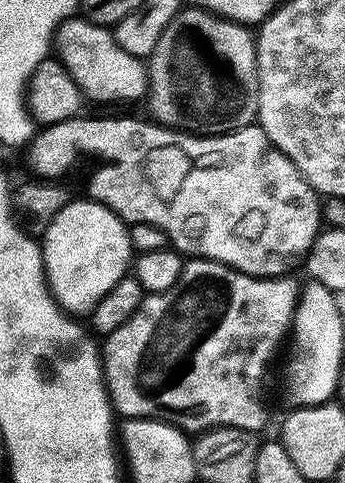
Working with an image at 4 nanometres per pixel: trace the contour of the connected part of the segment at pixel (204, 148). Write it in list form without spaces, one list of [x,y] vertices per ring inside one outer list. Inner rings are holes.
[[[79,116],[68,120],[64,124],[45,127],[35,137],[34,141],[30,143],[28,147],[30,170],[34,173],[31,175],[35,179],[65,179],[65,174],[74,166],[74,154],[87,154],[88,157],[102,162],[98,166],[98,171],[90,178],[89,197],[98,204],[106,206],[117,218],[121,218],[123,222],[130,226],[152,224],[152,228],[160,228],[160,232],[164,232],[170,237],[171,247],[187,259],[219,262],[225,266],[231,266],[233,270],[238,270],[241,274],[247,274],[253,278],[284,278],[293,275],[295,273],[294,269],[297,266],[299,269],[305,263],[306,258],[309,257],[319,234],[324,229],[323,199],[311,188],[308,180],[296,168],[296,164],[292,164],[292,160],[288,160],[288,156],[284,156],[284,152],[280,152],[274,147],[272,140],[268,140],[268,136],[262,131],[261,125],[255,124],[249,126],[235,134],[228,134],[224,138],[199,138],[193,134],[183,134],[181,130],[167,130],[157,124],[151,124],[149,121],[146,121],[147,123],[141,122],[138,118],[86,117]],[[228,211],[234,214],[236,220],[242,221],[242,226],[246,226],[246,238],[250,238],[250,242],[222,242],[222,218]]]

